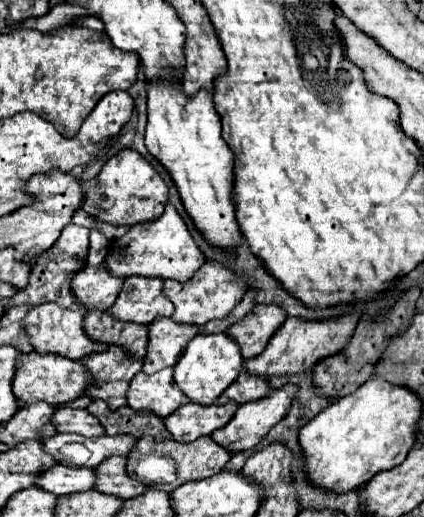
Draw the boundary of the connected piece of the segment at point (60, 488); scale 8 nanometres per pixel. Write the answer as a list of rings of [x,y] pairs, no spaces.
[[[57,465],[57,467],[51,467],[49,471],[43,471],[43,475],[37,477],[37,483],[33,485],[53,495],[69,495],[77,491],[89,491],[93,483],[95,483],[93,469]]]

